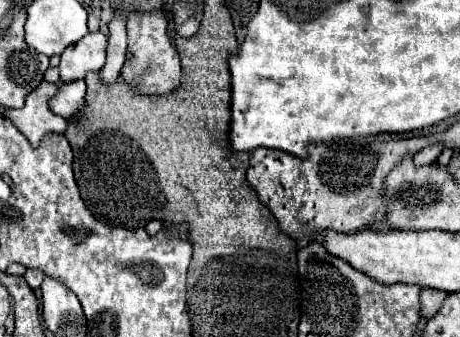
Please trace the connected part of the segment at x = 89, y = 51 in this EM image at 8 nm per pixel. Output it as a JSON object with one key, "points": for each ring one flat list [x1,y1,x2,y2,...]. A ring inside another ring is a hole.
{"points":[[101,31,87,33,61,53,61,81,83,79,87,71,101,71,105,65,107,35]]}

